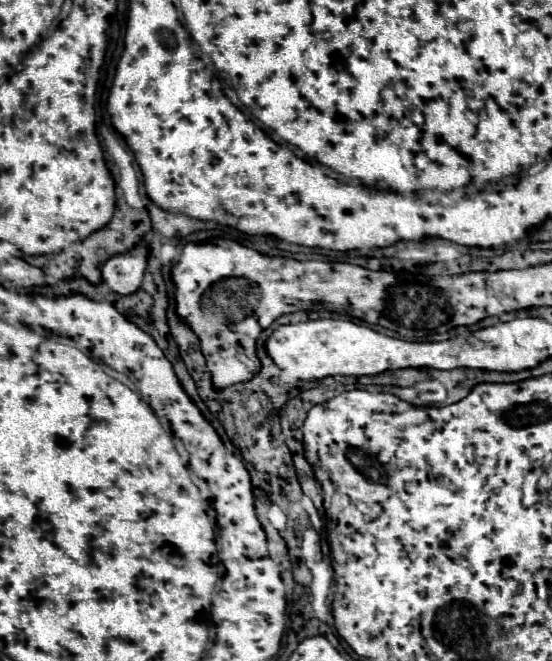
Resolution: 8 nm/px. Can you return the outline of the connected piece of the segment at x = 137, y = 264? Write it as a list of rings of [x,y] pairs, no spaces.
[[[140,240],[132,254],[116,254],[104,264],[104,284],[118,294],[134,294],[140,284],[146,270],[150,248],[144,240]]]

